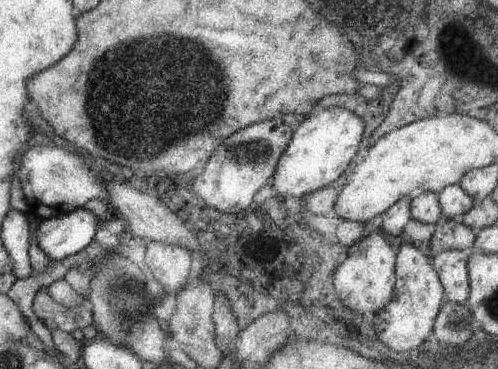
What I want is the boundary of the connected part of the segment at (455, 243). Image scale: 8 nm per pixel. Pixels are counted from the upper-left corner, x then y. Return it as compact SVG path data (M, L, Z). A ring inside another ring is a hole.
M446 219L444 224L435 224L430 238L430 251L434 256L442 250L470 248L475 237L476 230L465 226L459 219Z

